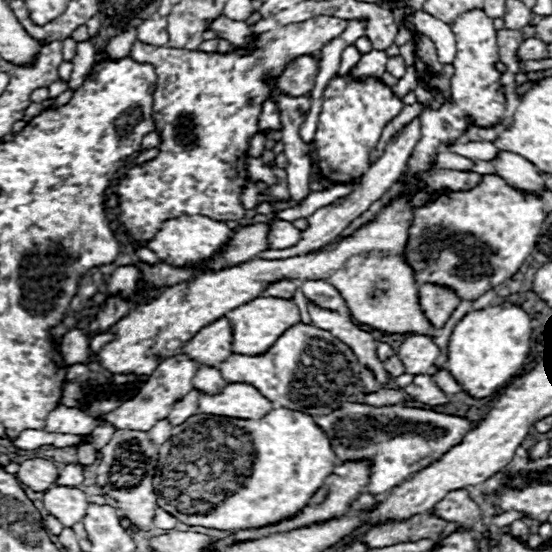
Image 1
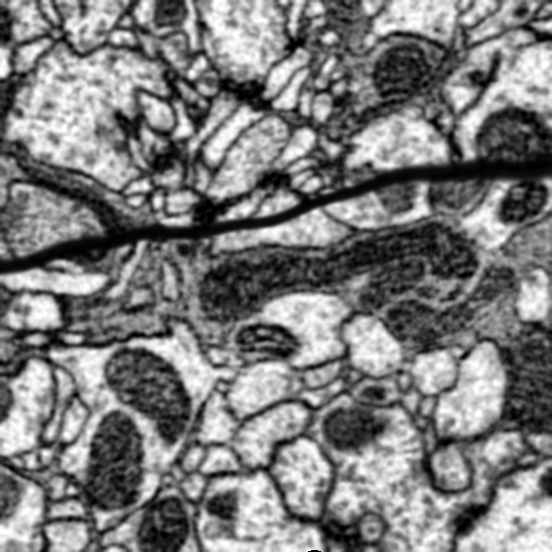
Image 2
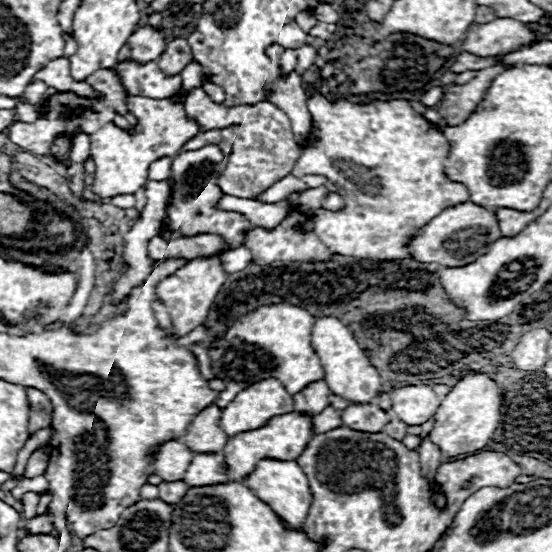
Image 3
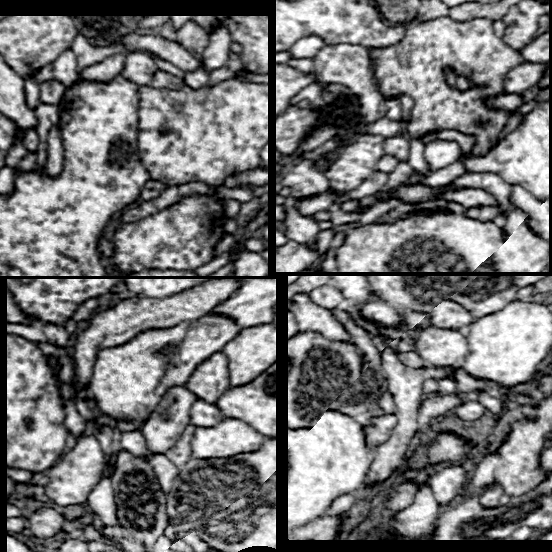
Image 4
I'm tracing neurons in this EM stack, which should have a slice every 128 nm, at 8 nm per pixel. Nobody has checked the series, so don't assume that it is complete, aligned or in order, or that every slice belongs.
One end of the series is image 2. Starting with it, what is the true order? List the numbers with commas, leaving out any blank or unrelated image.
2, 3, 1, 4

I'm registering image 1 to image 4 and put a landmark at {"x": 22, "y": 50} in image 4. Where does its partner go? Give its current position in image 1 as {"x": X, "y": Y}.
{"x": 49, "y": 20}

